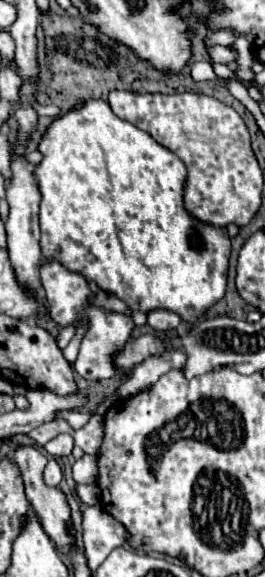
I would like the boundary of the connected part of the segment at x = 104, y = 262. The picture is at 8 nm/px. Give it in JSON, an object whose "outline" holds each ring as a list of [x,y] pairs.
{"outline":[[[82,100],[78,108],[66,112],[64,116],[54,118],[48,124],[48,128],[38,144],[38,152],[42,154],[42,162],[34,168],[34,180],[42,194],[42,200],[40,200],[40,232],[42,232],[40,248],[42,248],[42,256],[46,260],[60,262],[70,272],[84,276],[86,280],[94,282],[104,292],[120,298],[132,310],[148,312],[154,308],[164,308],[164,310],[172,310],[172,312],[180,314],[182,320],[188,320],[188,322],[196,320],[206,308],[210,308],[214,302],[218,302],[224,296],[228,258],[230,258],[230,238],[226,234],[226,228],[220,230],[214,226],[204,226],[202,222],[196,222],[196,218],[192,218],[184,210],[182,186],[186,180],[186,166],[182,164],[182,160],[176,154],[172,154],[170,150],[160,146],[148,132],[136,128],[134,124],[130,124],[126,120],[120,120],[104,100]]]}

